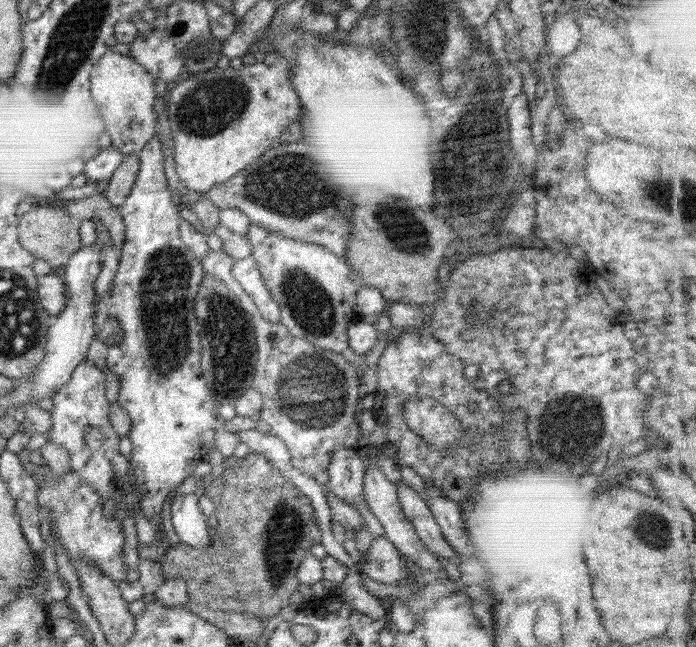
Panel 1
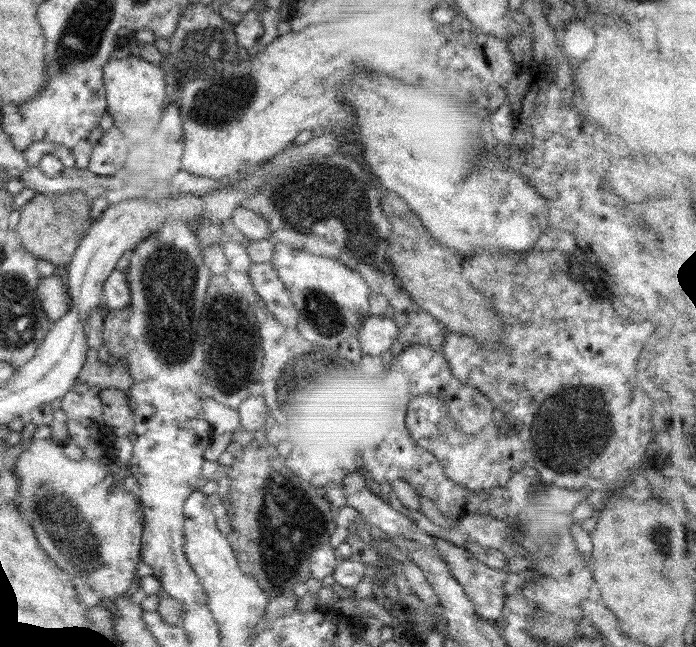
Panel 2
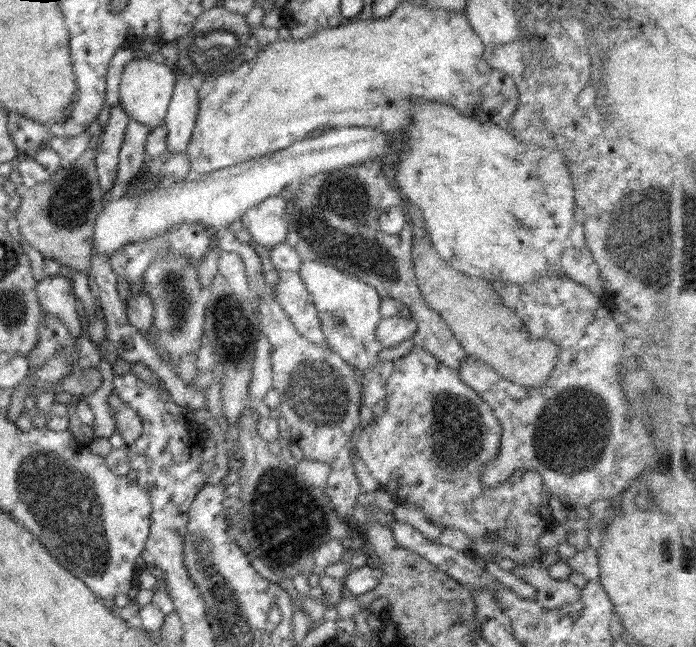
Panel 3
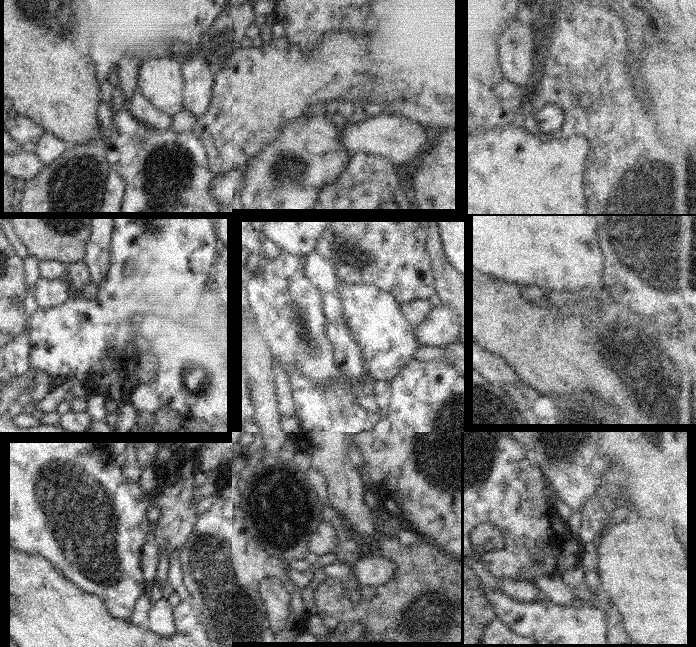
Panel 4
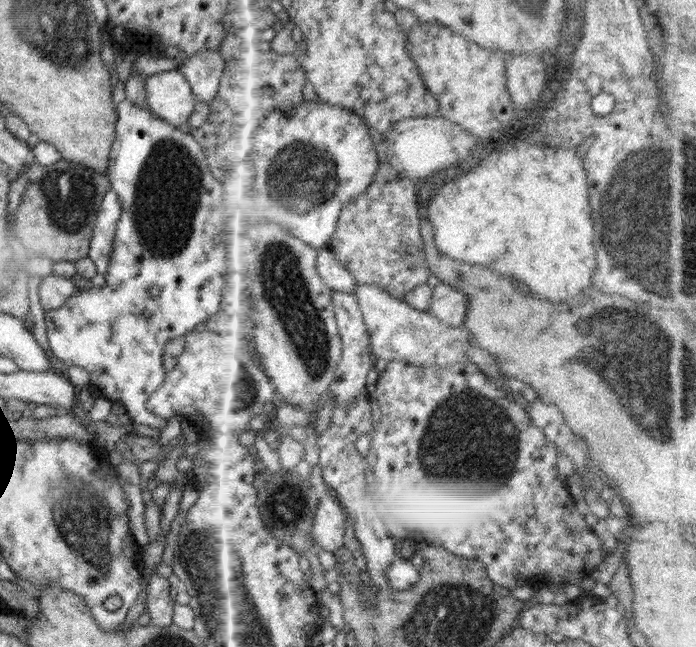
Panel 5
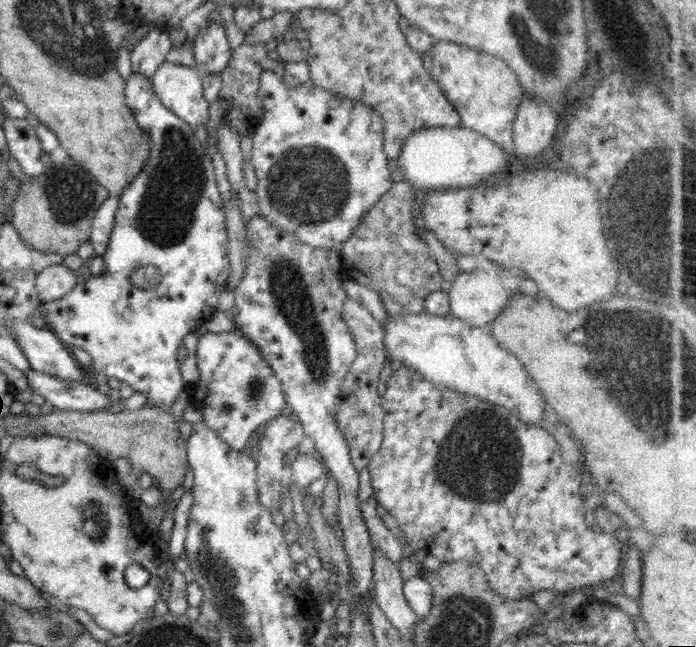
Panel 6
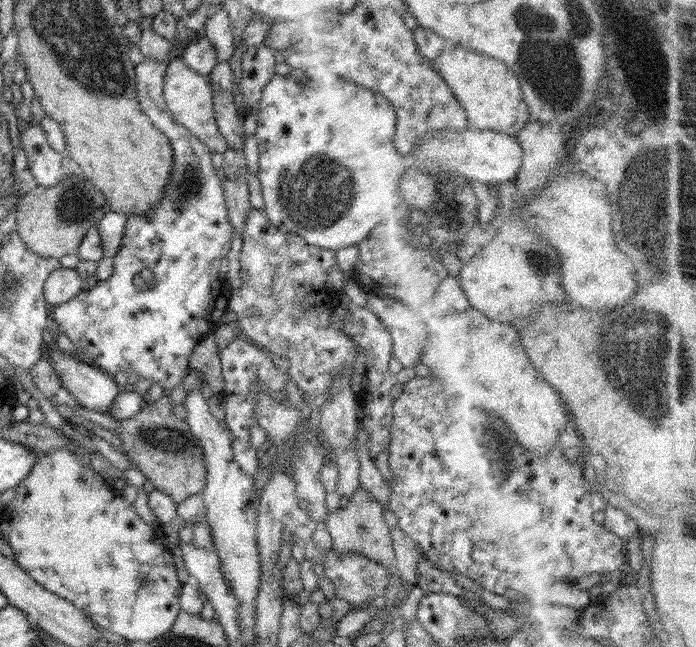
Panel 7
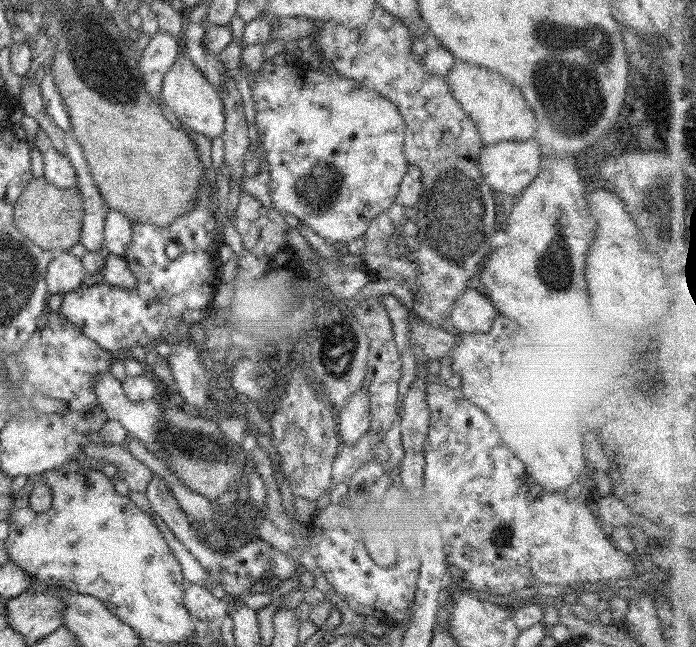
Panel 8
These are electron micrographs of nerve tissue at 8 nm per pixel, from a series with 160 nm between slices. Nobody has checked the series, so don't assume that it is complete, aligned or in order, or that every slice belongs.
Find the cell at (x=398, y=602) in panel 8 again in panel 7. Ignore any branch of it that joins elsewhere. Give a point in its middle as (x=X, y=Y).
(x=356, y=580)

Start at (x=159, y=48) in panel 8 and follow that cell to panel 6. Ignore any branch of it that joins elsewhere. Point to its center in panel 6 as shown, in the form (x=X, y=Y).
(x=171, y=217)

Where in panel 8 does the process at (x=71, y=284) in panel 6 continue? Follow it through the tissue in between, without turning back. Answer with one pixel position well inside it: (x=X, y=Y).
(x=64, y=275)

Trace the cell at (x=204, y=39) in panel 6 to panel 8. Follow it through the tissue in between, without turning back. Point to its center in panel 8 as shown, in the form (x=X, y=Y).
(x=224, y=7)

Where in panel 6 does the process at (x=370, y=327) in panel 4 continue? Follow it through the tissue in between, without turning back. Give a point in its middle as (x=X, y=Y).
(x=451, y=354)

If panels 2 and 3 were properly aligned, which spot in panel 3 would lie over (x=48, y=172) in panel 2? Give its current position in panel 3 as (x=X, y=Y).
(x=48, y=172)

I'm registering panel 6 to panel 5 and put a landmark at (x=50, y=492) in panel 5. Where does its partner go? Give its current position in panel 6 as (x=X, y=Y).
(x=50, y=486)

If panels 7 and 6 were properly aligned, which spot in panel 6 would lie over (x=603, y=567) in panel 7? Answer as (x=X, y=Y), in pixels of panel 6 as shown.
(x=606, y=574)

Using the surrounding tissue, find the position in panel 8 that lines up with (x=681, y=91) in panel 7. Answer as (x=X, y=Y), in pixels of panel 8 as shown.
(x=684, y=98)

